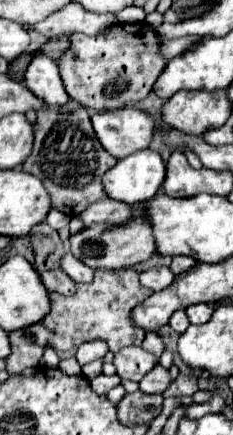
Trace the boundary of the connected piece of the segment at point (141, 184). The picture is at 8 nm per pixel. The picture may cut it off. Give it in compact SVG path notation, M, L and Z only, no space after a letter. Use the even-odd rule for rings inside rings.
M149 148L139 150L103 174L103 186L109 198L137 204L143 200L151 200L165 178L165 164L161 156Z

